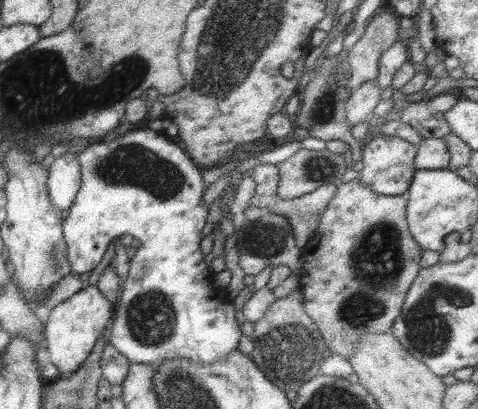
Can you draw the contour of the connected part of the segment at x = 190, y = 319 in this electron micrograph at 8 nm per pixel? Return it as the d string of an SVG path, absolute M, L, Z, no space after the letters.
M149 128L136 129L135 131L127 130L124 135L119 135L110 142L100 141L90 145L86 144L85 149L77 153L77 156L81 173L80 187L69 207L67 218L62 221L62 237L66 244L66 257L71 272L80 275L83 272L93 270L99 260L101 260L107 245L115 237L129 234L132 238L139 240L139 246L136 248L135 255L129 259L128 273L120 283L120 295L117 305L113 308L115 318L113 321L110 321L105 331L108 344L114 346L119 354L128 358L129 363L148 365L157 364L163 360L171 360L172 358L182 358L193 364L211 364L218 358L238 350L238 342L242 336L239 331L239 324L237 324L235 317L233 317L234 306L228 298L226 287L214 287L211 284L213 273L207 269L208 266L203 261L204 255L199 250L199 241L201 240L199 238L199 231L201 231L203 226L207 225L206 214L209 209L209 206L203 205L201 199L205 189L199 174L200 167L179 146L176 146L171 140L167 140L167 136L162 131L154 131Z

